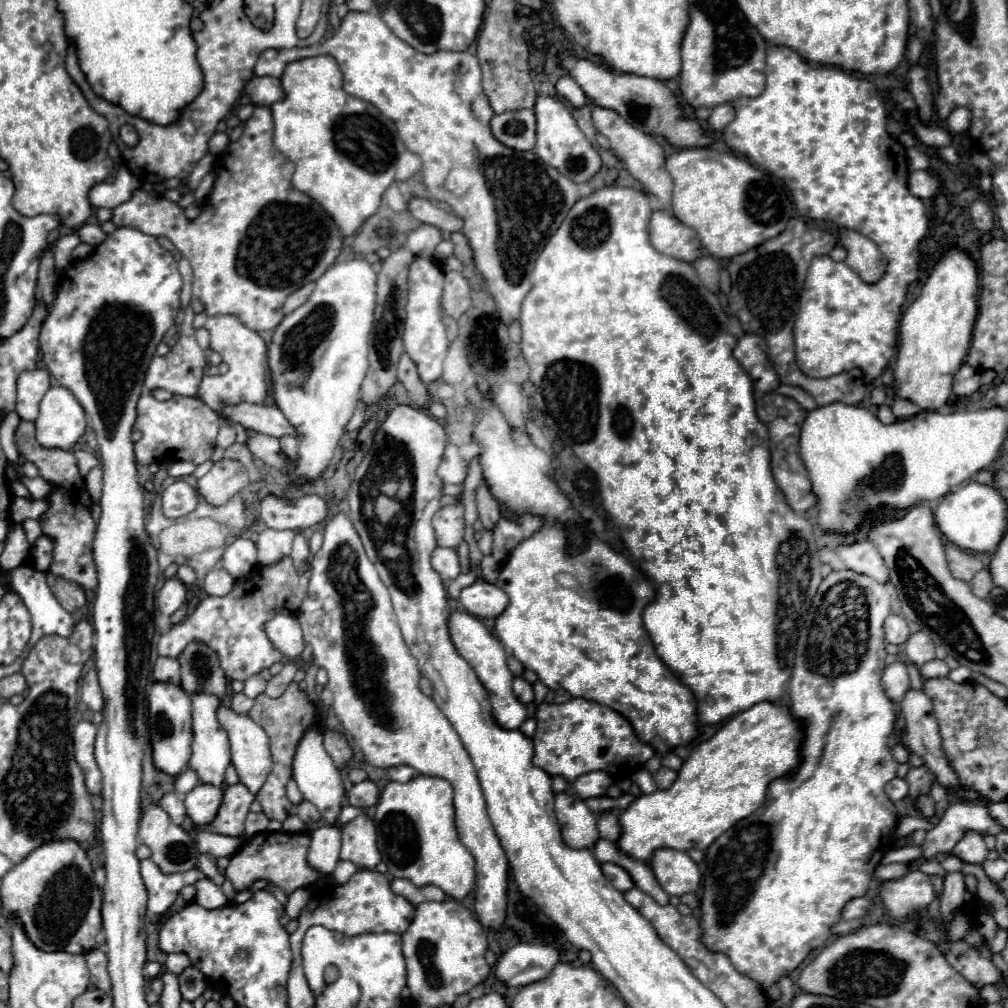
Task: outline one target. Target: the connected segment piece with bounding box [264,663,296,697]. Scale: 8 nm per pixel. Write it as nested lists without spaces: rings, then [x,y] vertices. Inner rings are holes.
[[[286,663],[284,669],[268,681],[264,693],[266,693],[268,697],[280,697],[280,695],[284,693],[284,689],[292,683],[294,673],[296,673],[296,665],[294,665],[294,663]]]

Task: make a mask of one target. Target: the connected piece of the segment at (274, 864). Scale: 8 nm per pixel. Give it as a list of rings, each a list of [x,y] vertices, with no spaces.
[[[284,831],[258,833],[246,839],[246,843],[230,857],[230,865],[226,867],[224,875],[232,881],[236,891],[248,889],[248,885],[252,885],[256,879],[266,879],[274,883],[278,889],[282,889],[286,895],[290,895],[292,891],[300,887],[308,887],[316,883],[320,877],[324,877],[324,873],[308,865],[308,859],[306,859],[308,845],[310,845],[310,833],[294,833],[294,835]]]

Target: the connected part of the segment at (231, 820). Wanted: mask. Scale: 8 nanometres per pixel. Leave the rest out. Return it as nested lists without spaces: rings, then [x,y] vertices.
[[[242,783],[226,787],[224,801],[222,801],[222,807],[220,807],[216,819],[210,825],[198,827],[198,829],[208,829],[208,831],[214,831],[220,835],[242,837],[244,819],[250,811],[252,801],[254,801],[254,795]]]

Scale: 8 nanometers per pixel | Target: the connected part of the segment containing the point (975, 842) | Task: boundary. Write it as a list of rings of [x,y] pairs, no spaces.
[[[966,831],[964,837],[956,843],[956,847],[950,851],[950,855],[956,855],[956,857],[960,857],[966,863],[980,865],[986,859],[986,855],[988,855],[988,847],[986,847],[986,843],[984,843],[980,833]]]

